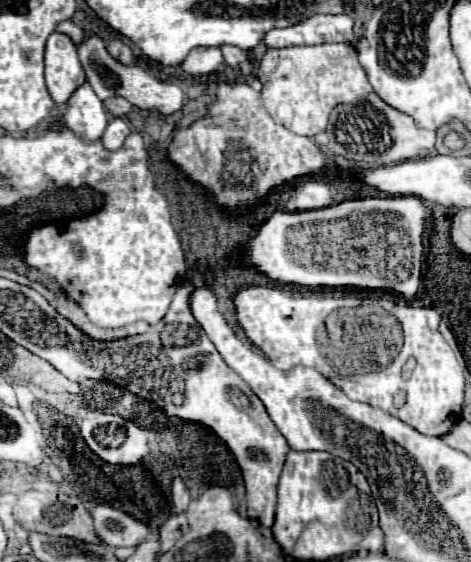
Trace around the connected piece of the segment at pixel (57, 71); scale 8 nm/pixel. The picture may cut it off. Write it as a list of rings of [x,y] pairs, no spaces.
[[[57,31],[51,33],[45,47],[45,81],[51,99],[57,105],[65,105],[71,99],[71,93],[85,81],[75,43]]]

